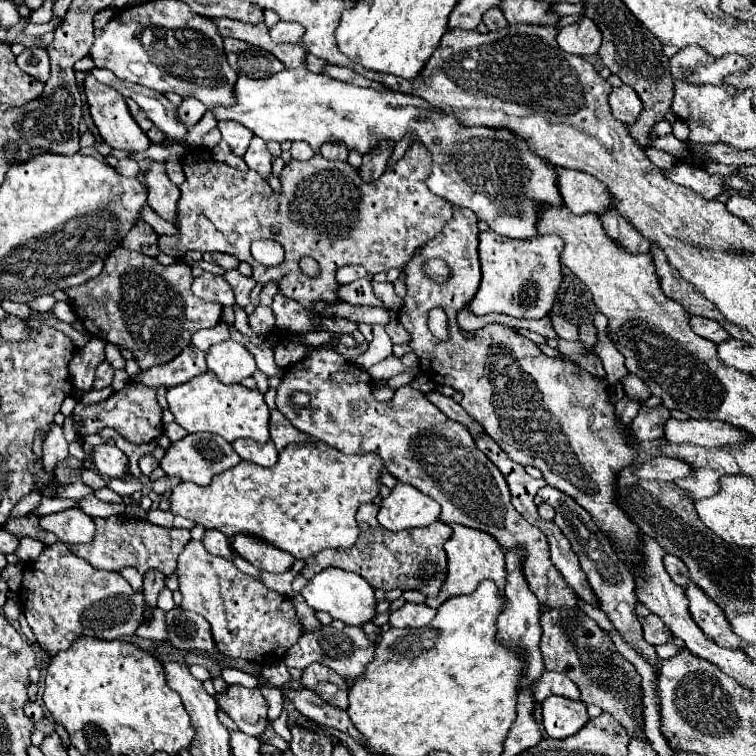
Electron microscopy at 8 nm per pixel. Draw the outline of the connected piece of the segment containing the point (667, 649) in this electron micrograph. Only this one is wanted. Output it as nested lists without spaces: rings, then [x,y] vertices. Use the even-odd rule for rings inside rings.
[[[664,643],[664,645],[658,645],[656,647],[656,653],[658,653],[658,659],[670,659],[670,657],[674,657],[674,655],[678,655],[678,645],[676,643]]]

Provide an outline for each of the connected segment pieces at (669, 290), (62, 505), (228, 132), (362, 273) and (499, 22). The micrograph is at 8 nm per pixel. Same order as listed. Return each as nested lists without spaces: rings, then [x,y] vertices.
[[[650,243],[650,253],[652,253],[654,265],[656,265],[656,275],[660,279],[662,293],[666,297],[670,297],[672,301],[678,301],[692,315],[700,315],[700,317],[722,323],[722,327],[726,327],[730,337],[746,341],[746,331],[742,327],[736,327],[734,323],[726,321],[726,317],[722,317],[722,313],[718,313],[718,309],[714,309],[714,305],[710,305],[710,301],[706,301],[706,297],[702,297],[702,293],[698,293],[690,283],[686,283],[678,275],[678,271],[668,263],[664,251],[658,245]]]
[[[42,497],[40,505],[32,513],[38,513],[38,517],[42,517],[42,515],[48,515],[48,513],[56,513],[56,511],[62,511],[62,509],[72,509],[72,507],[76,507],[76,501],[72,501],[72,499]]]
[[[220,121],[218,129],[222,133],[222,139],[230,145],[232,153],[238,155],[238,157],[242,157],[246,153],[248,145],[250,145],[250,139],[254,137],[250,133],[250,129],[246,129],[244,125],[238,125],[234,121]]]
[[[350,265],[350,267],[342,267],[342,269],[338,269],[338,273],[336,273],[336,281],[338,283],[352,283],[352,281],[356,281],[356,279],[362,279],[362,277],[366,277],[366,269],[364,267],[358,267],[358,265]]]
[[[498,7],[488,9],[488,11],[482,15],[482,21],[484,21],[484,25],[486,25],[490,31],[496,31],[496,29],[502,29],[502,27],[508,25],[508,21],[504,19],[504,15],[502,15],[502,11],[500,11]]]

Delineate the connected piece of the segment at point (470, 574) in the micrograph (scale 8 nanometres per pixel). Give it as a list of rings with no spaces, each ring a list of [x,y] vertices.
[[[450,525],[450,527],[454,529],[454,533],[444,545],[448,561],[450,561],[448,575],[446,575],[446,581],[444,581],[440,593],[434,595],[434,597],[428,597],[426,605],[438,607],[444,601],[448,601],[450,597],[468,595],[484,579],[492,579],[496,583],[496,587],[498,587],[498,593],[502,595],[504,585],[506,585],[506,567],[504,567],[504,551],[502,551],[502,547],[494,541],[494,537],[490,537],[490,535],[482,533],[482,531],[476,531],[476,529],[470,529],[470,527],[464,527],[464,525]]]

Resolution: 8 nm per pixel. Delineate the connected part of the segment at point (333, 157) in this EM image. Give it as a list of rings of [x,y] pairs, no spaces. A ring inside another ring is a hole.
[[[326,143],[326,145],[322,145],[320,155],[330,159],[330,161],[346,161],[348,159],[348,151],[340,143]]]

